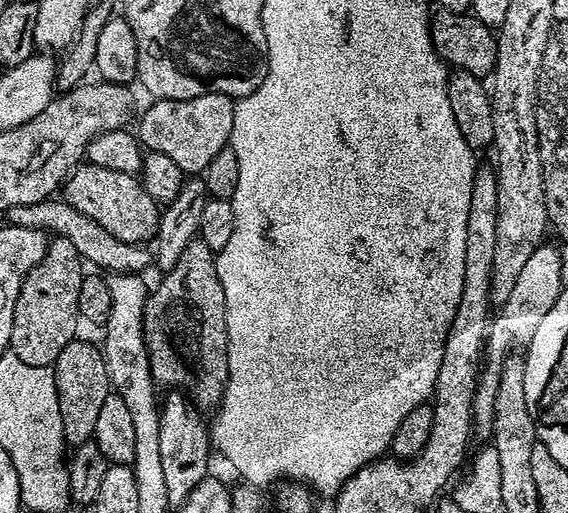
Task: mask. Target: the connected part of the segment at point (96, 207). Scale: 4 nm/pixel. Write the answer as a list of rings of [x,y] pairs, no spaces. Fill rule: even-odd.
[[[89,164],[79,165],[64,183],[64,201],[72,204],[76,212],[84,212],[84,216],[92,216],[92,220],[96,220],[100,228],[112,232],[116,240],[146,244],[157,235],[159,203],[154,202],[152,196],[148,196],[141,181],[128,172],[112,172],[112,168],[100,168]]]

